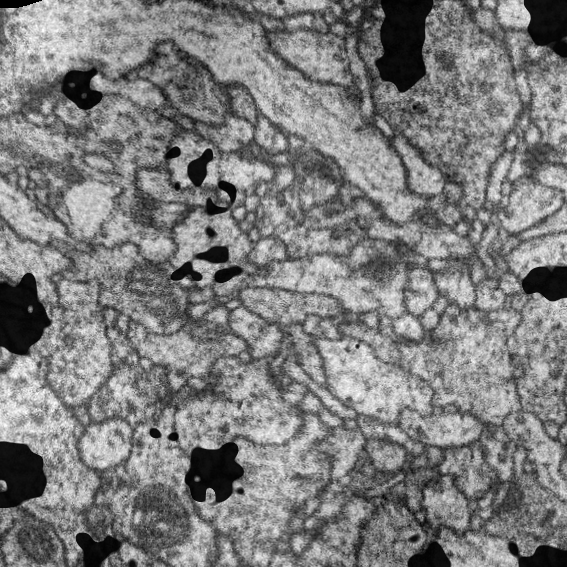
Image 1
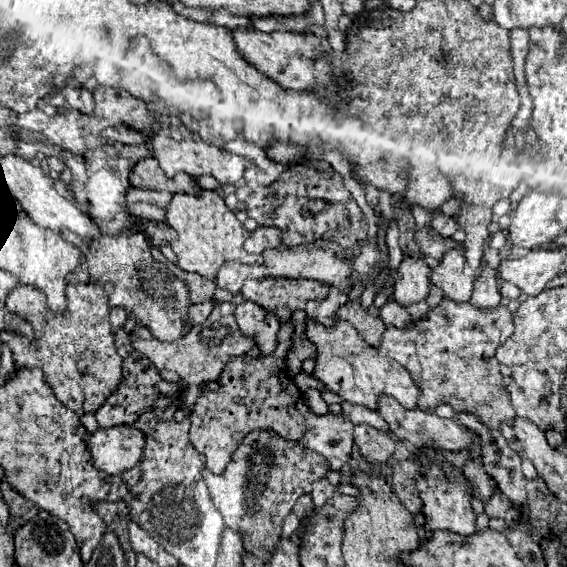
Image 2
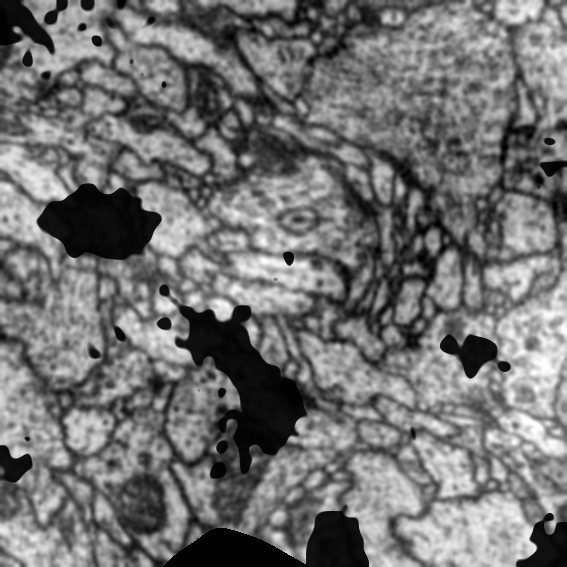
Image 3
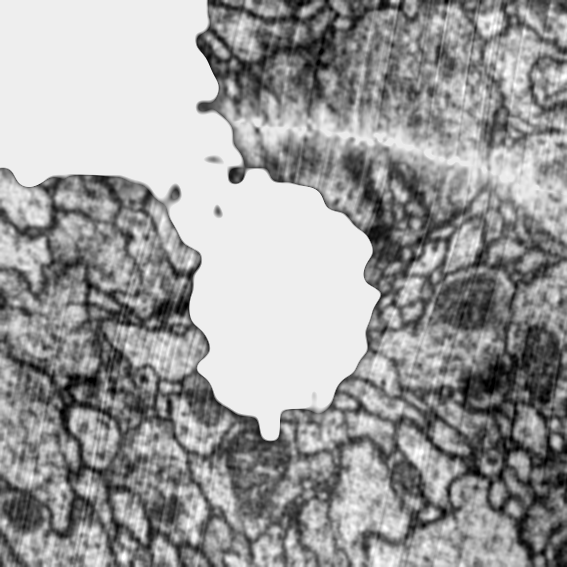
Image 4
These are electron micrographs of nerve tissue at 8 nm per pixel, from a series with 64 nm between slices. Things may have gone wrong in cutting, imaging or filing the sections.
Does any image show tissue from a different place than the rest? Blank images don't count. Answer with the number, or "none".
none

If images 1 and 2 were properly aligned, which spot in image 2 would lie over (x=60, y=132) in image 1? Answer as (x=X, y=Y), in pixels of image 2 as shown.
(x=78, y=124)

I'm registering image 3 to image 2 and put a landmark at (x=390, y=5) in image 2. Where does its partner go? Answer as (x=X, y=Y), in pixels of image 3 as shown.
(x=379, y=18)

